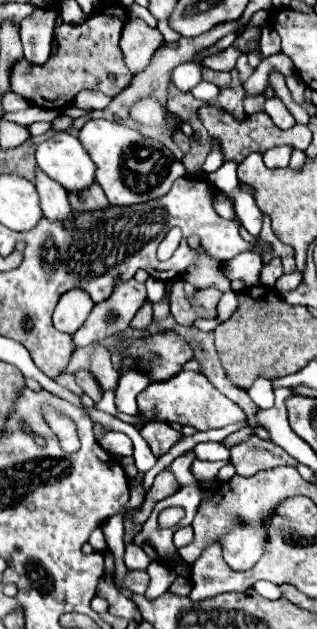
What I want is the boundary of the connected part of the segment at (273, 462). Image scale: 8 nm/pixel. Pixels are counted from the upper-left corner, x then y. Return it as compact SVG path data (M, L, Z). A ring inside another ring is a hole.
M250 436L246 442L230 448L230 460L236 466L236 474L254 476L260 470L268 470L274 466L298 466L298 462L280 446L270 440L260 440L258 436Z

